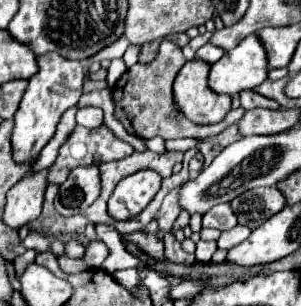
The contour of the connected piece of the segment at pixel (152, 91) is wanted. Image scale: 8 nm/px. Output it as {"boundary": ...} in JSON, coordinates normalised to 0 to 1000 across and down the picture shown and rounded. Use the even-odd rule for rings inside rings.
{"boundary":[[[565,141],[551,160],[525,167],[525,186],[505,206],[452,206],[385,265],[385,284],[372,291],[379,343],[385,343],[379,382],[412,408],[412,422],[425,435],[478,448],[478,454],[505,454],[518,441],[532,441],[545,454],[591,454],[591,448],[678,454],[678,448],[711,448],[711,441],[738,435],[751,415],[764,415],[771,402],[804,389],[804,376],[811,376],[804,350],[771,356],[744,382],[744,395],[731,395],[718,408],[645,408],[598,363],[585,363],[578,330],[571,330],[571,271],[611,206],[618,206],[618,193],[611,193],[598,154]]]}

